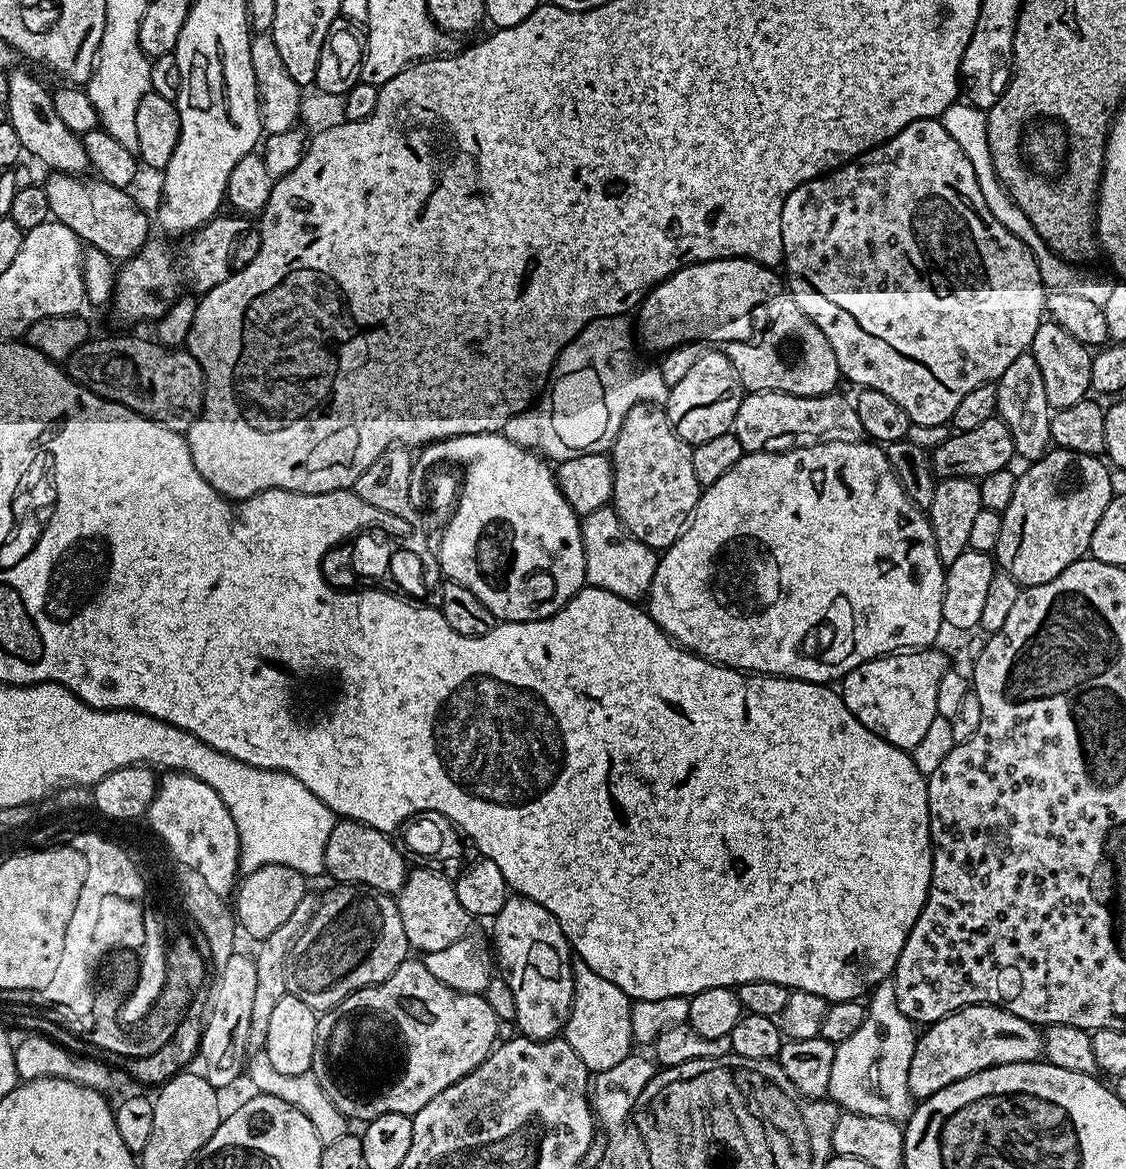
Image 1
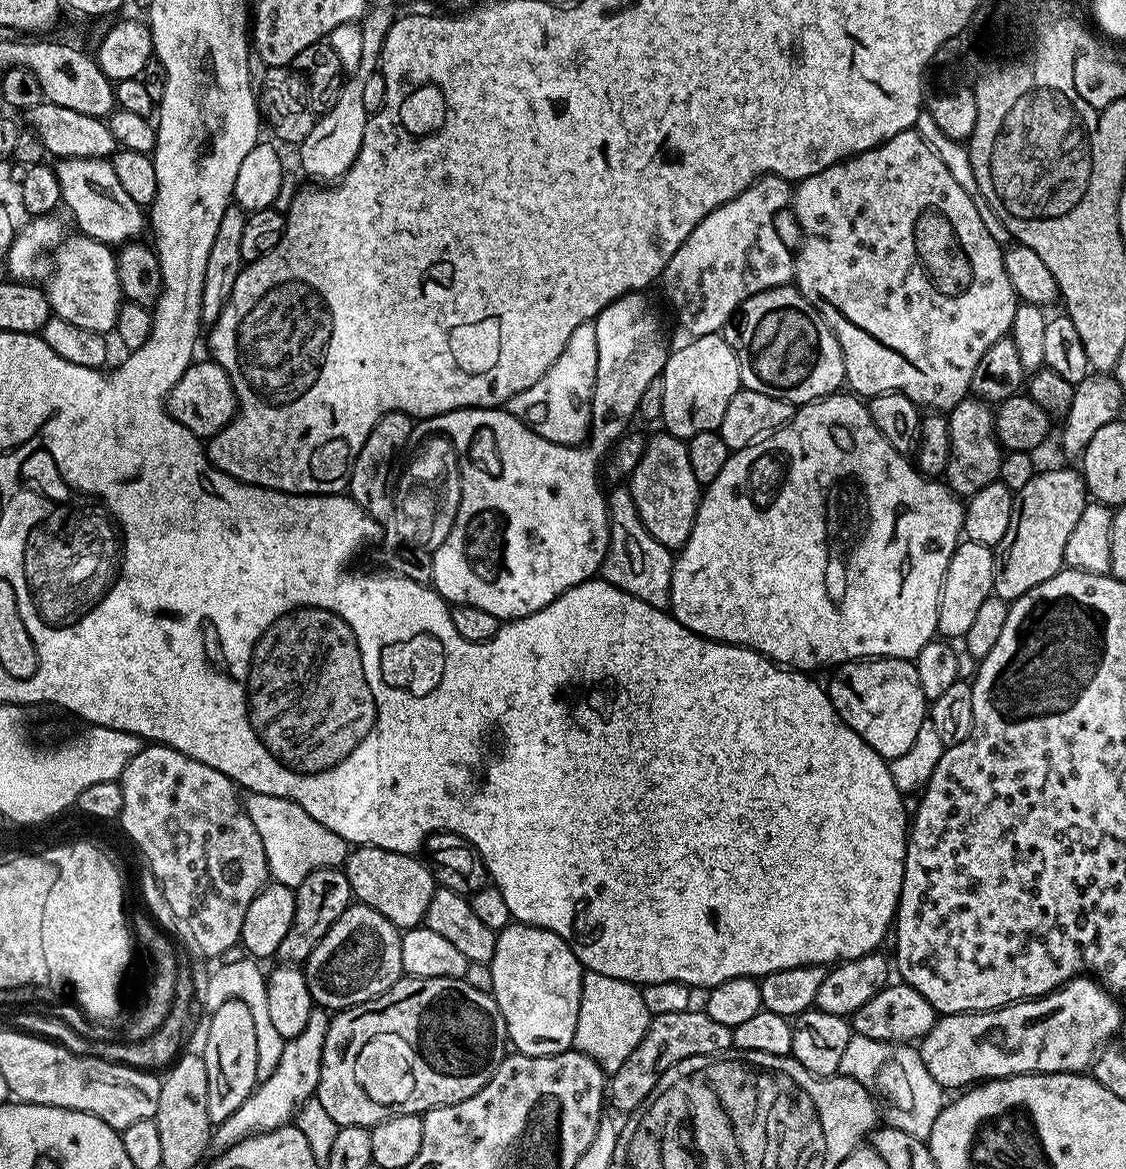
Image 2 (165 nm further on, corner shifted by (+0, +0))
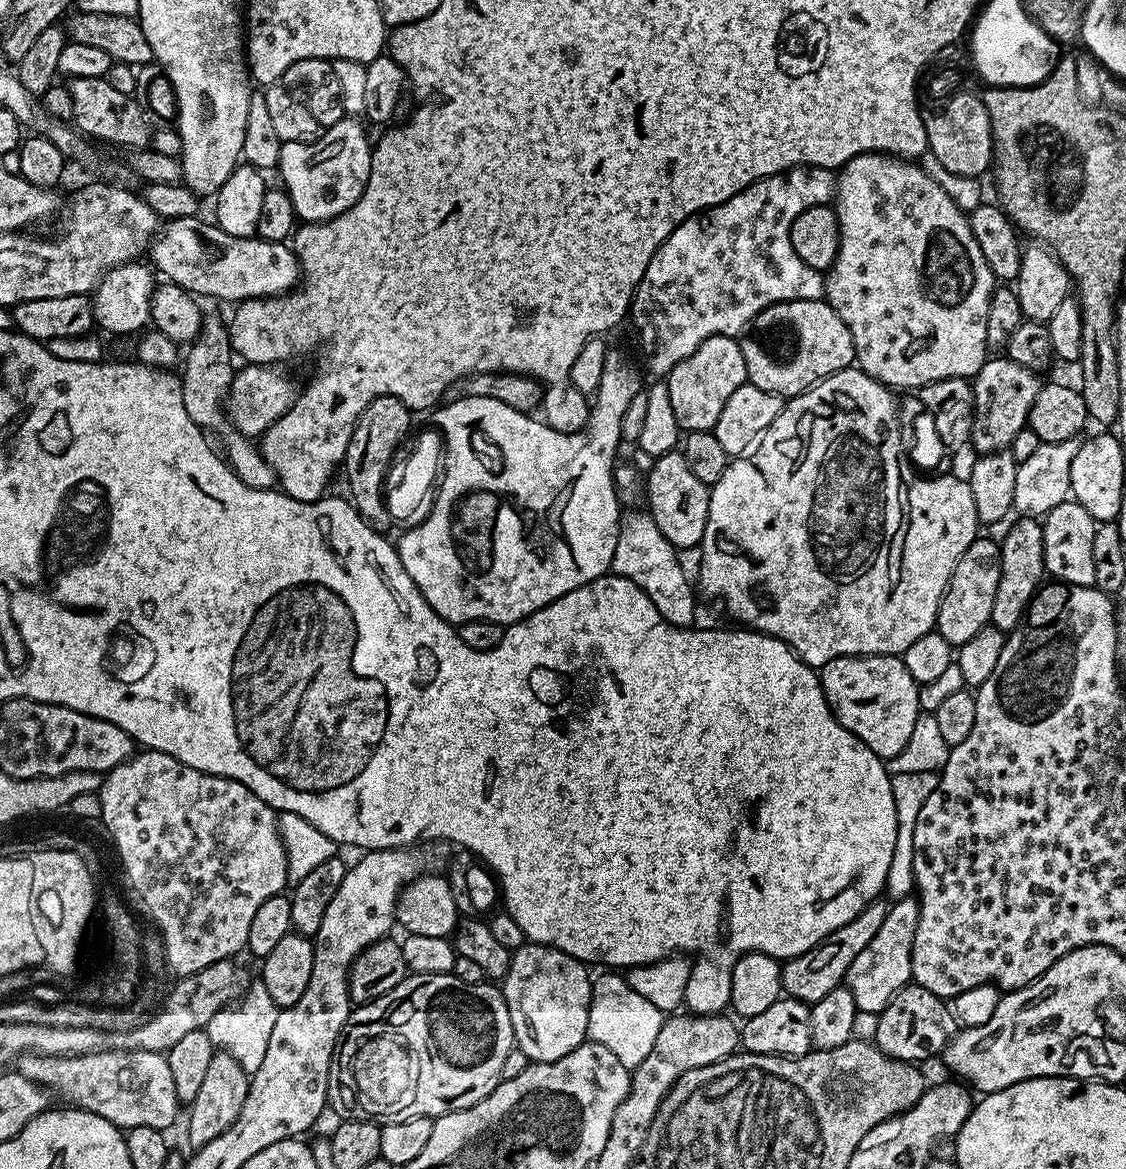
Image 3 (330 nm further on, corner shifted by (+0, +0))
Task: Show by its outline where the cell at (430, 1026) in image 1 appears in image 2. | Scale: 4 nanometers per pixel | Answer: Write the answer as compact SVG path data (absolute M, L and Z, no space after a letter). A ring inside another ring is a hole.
M405 974L382 995L375 996L373 1000L356 1004L352 1008L337 1011L329 1019L326 1038L322 1046L322 1058L320 1059L320 1081L314 1096L315 1099L322 1102L326 1114L330 1114L330 1118L334 1118L336 1124L341 1126L356 1124L359 1128L367 1129L371 1129L381 1120L386 1120L390 1116L415 1116L429 1112L431 1108L437 1108L443 1104L457 1104L470 1098L470 1094L478 1094L478 1090L482 1090L482 1086L486 1086L486 1082L490 1082L490 1078L498 1070L500 1063L504 1061L506 1055L504 1044L506 1048L507 1035L508 1027L502 1018L502 1010L498 1010L496 999L492 997L491 992L474 990L474 986L470 986L470 982L463 978L458 980L454 978L422 978Z

